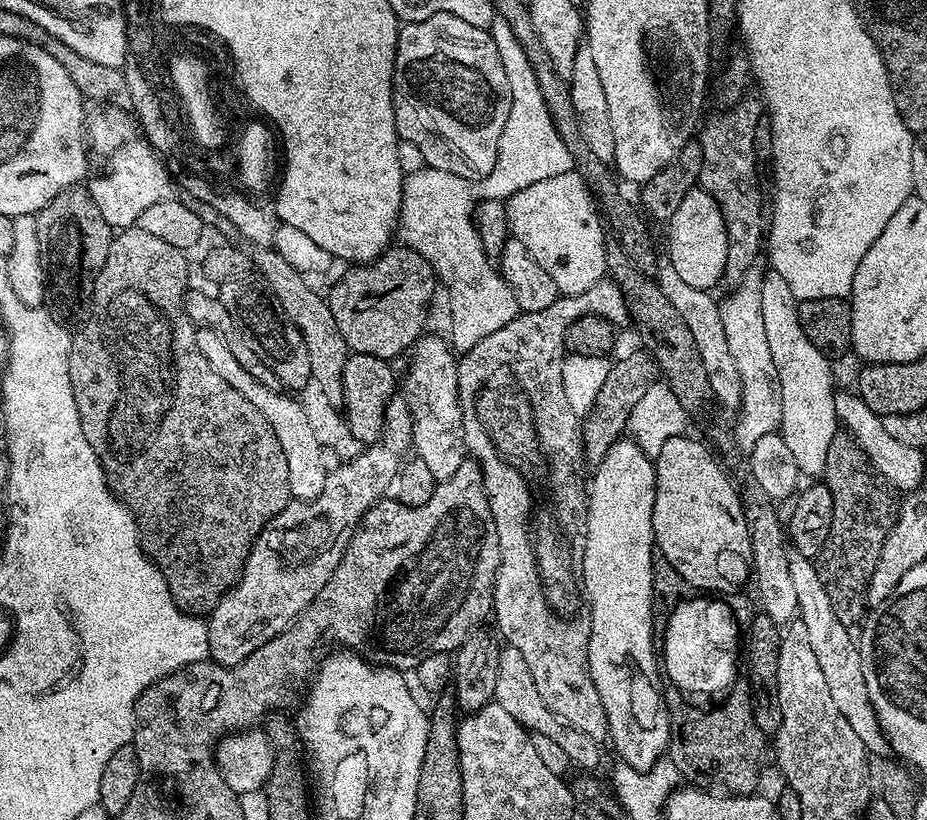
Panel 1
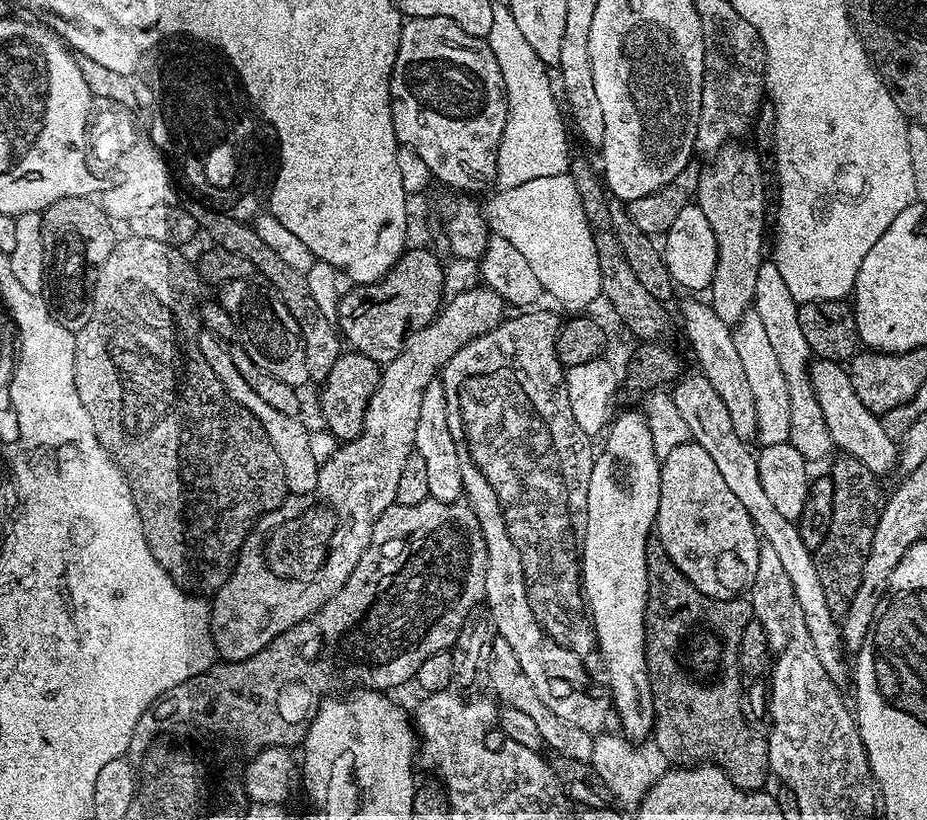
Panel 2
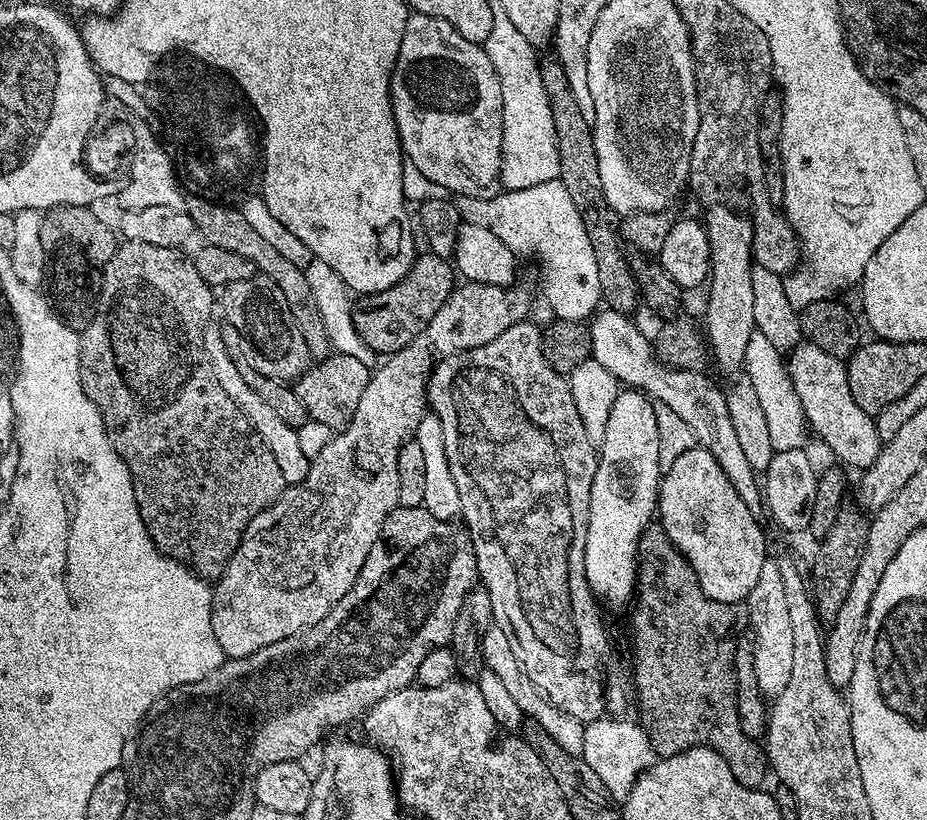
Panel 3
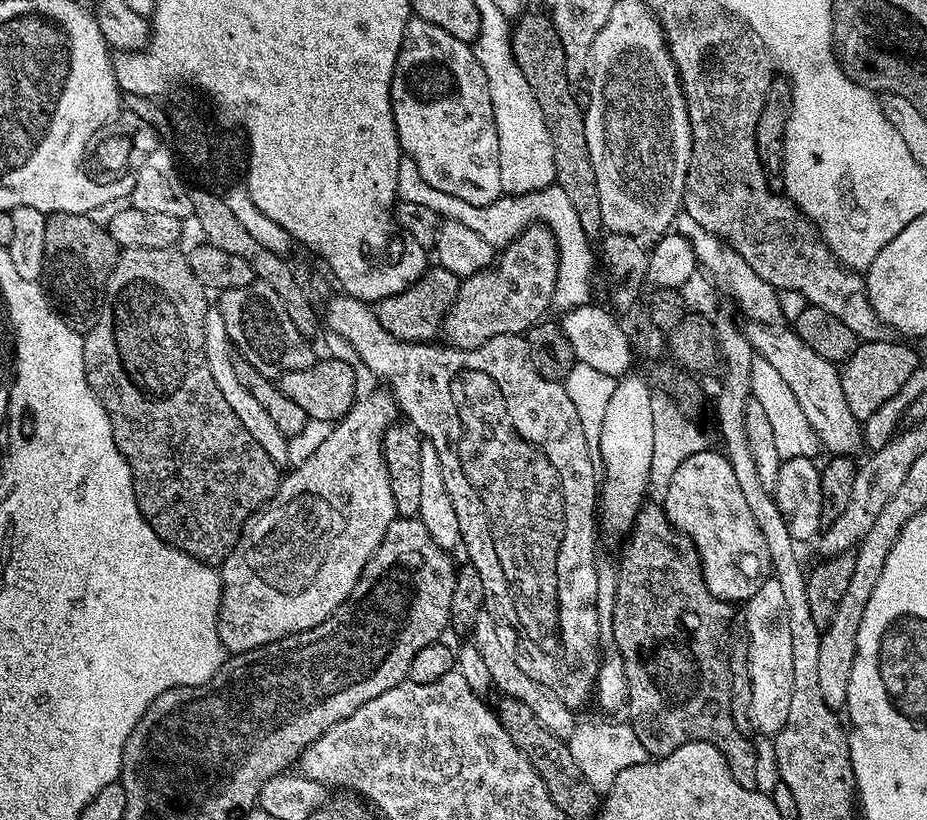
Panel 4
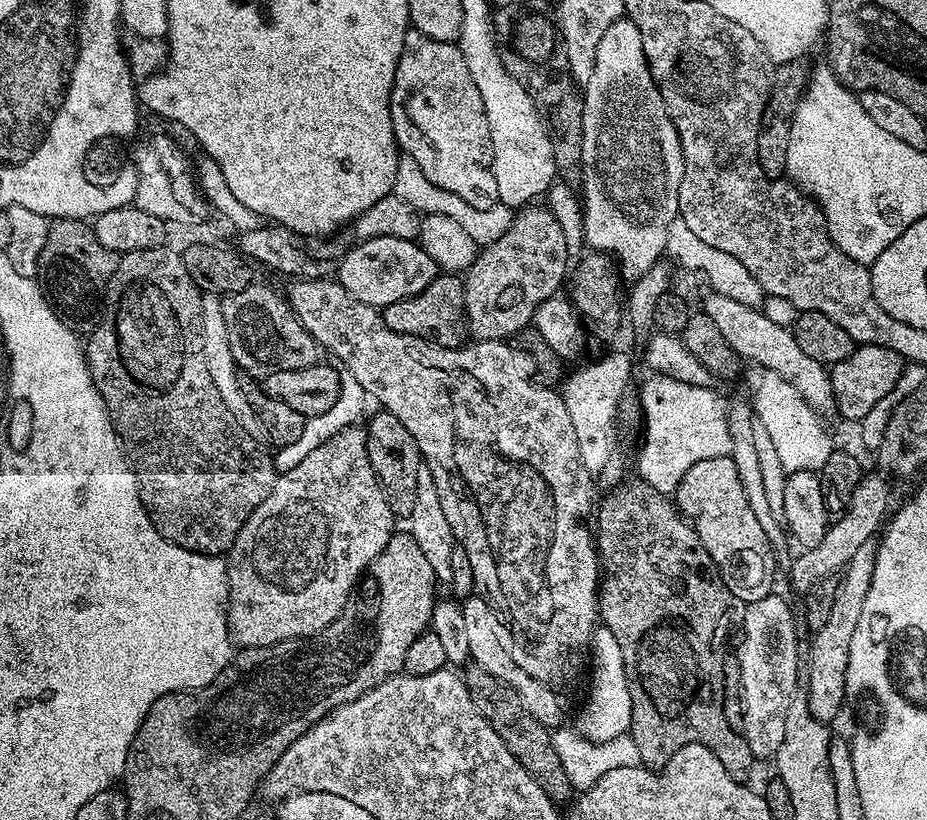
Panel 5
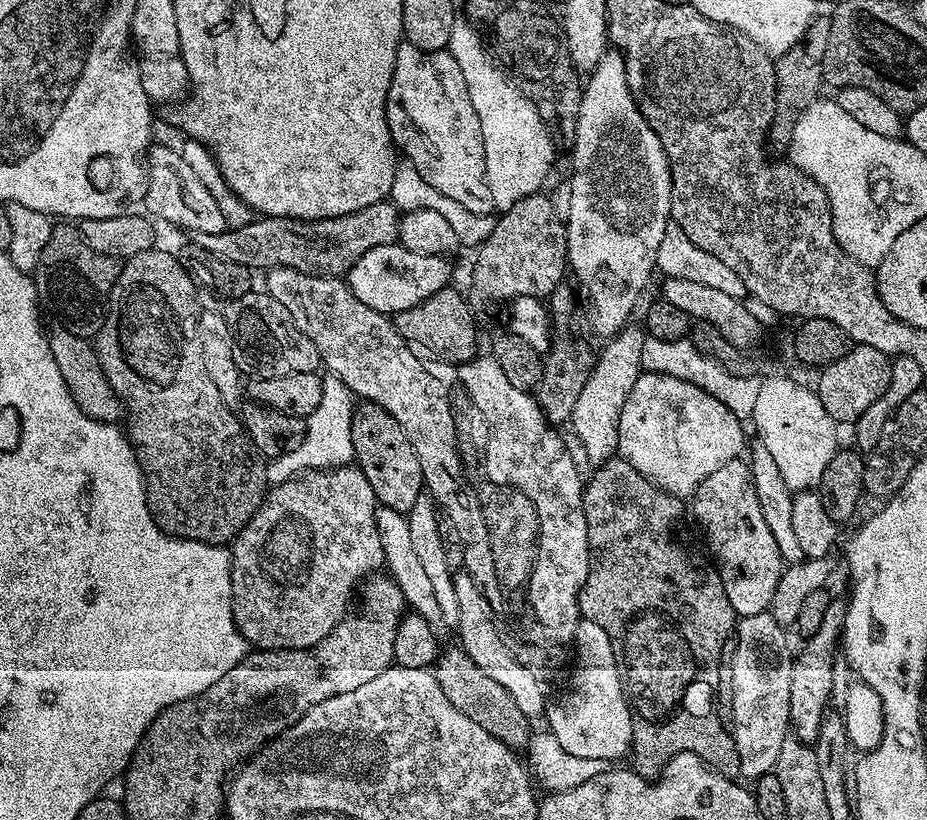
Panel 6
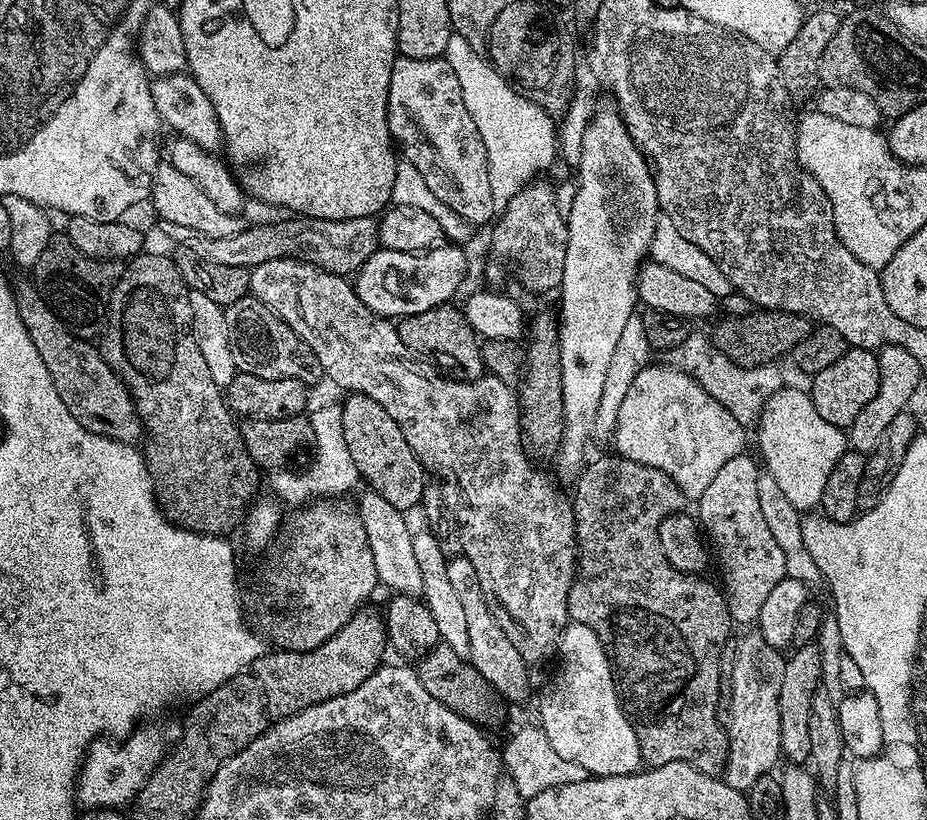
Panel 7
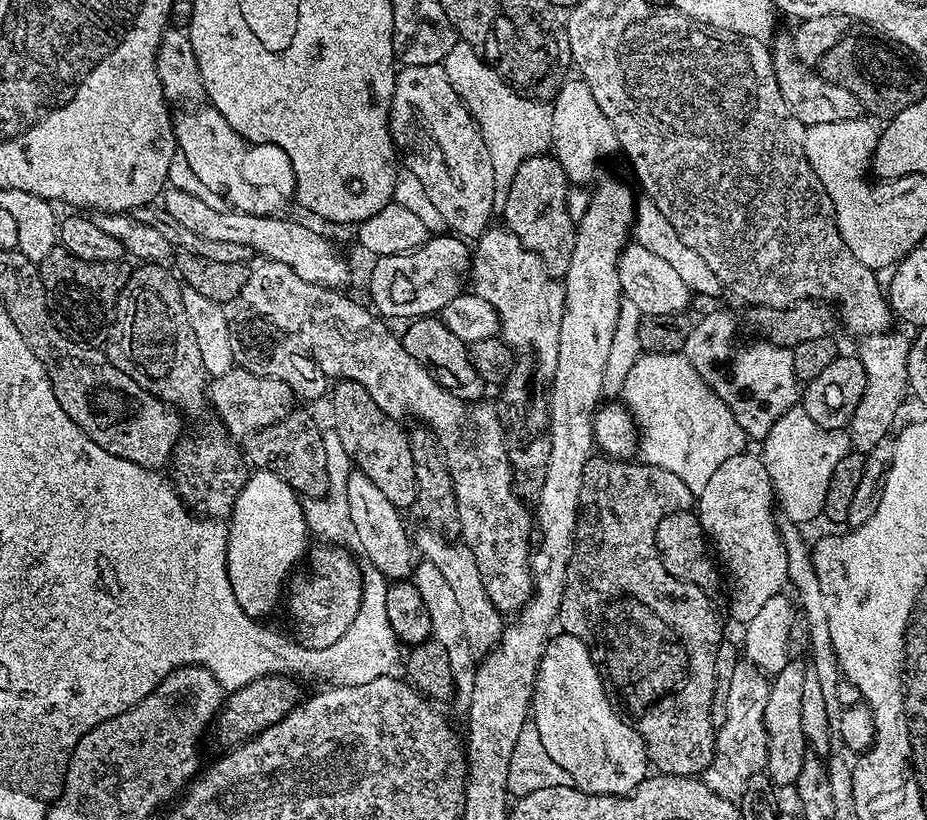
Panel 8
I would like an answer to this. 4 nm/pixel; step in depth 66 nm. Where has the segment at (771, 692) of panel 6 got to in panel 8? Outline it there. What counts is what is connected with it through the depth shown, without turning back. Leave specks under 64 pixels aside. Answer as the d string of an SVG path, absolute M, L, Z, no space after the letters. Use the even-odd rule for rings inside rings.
M747 667L736 668L732 672L732 677L727 677L726 722L719 725L714 758L708 769L702 774L706 787L714 790L714 794L733 802L739 801L747 782L759 772L764 772L768 762L768 739L766 738L764 715L766 714L766 698L770 680L765 673L755 667Z

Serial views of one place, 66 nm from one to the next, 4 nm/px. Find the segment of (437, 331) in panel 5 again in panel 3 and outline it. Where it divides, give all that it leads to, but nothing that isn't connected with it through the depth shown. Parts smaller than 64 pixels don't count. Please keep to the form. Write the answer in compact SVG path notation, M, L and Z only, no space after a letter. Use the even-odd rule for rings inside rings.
M430 250L421 251L410 270L399 277L397 284L381 292L372 290L361 295L351 305L353 324L362 342L377 354L391 354L405 348L415 336L426 330L430 318L442 310L442 302L446 302L454 287L452 276L453 265L445 257L436 256Z

